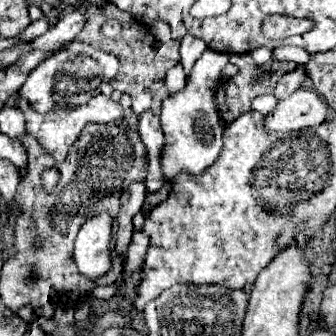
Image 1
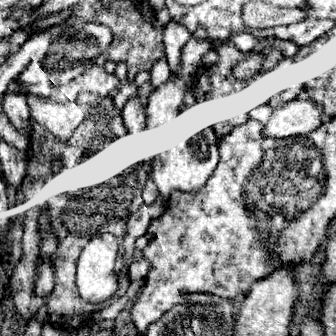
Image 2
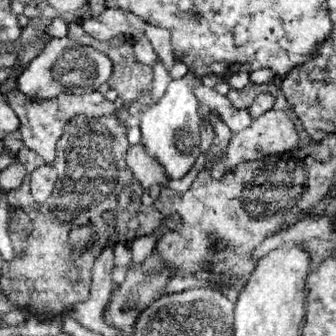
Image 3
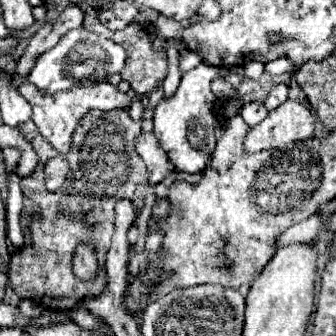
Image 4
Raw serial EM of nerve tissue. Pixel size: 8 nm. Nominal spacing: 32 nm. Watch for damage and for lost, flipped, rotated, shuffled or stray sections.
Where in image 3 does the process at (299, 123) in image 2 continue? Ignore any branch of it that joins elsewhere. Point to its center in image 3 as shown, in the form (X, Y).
(273, 135)

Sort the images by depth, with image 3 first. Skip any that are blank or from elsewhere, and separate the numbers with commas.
3, 4, 1, 2

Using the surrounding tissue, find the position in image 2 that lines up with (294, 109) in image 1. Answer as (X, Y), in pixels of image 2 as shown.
(287, 117)

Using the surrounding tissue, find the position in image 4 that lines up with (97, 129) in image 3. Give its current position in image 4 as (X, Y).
(110, 120)

